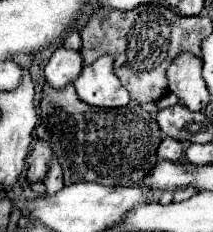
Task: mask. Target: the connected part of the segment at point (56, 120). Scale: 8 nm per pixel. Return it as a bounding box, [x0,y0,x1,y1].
[35,85,161,185]

